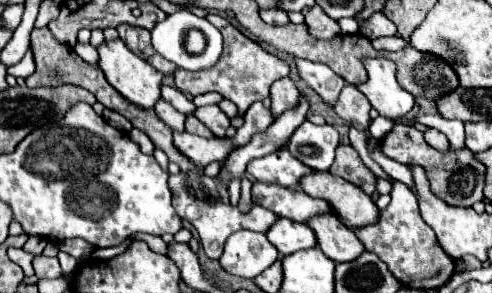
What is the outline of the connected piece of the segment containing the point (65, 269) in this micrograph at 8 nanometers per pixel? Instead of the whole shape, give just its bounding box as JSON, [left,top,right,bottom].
[58,252,78,276]

